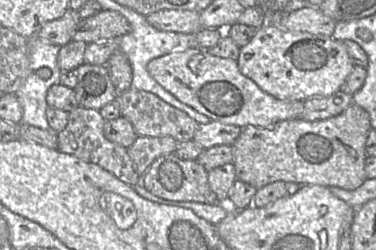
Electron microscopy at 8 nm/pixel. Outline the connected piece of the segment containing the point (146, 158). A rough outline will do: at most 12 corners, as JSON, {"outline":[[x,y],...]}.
{"outline":[[138,136],[127,153],[142,176],[160,156],[174,153],[172,137]]}

